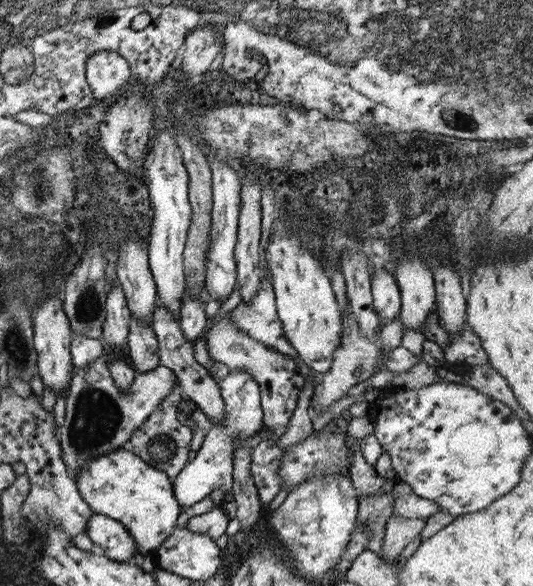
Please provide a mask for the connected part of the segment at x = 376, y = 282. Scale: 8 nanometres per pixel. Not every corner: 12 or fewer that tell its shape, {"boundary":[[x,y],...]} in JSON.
{"boundary":[[391,273],[370,278],[372,305],[379,324],[399,314],[400,292]]}

